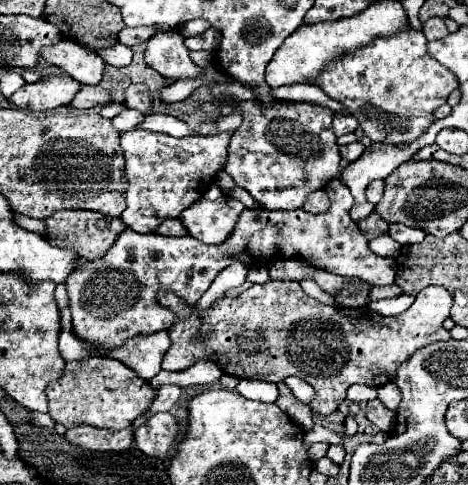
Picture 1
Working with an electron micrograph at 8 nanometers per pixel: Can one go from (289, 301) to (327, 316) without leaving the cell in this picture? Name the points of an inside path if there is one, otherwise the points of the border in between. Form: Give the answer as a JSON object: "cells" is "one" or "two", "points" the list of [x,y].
{"cells":"one","points":[[306,314]]}

